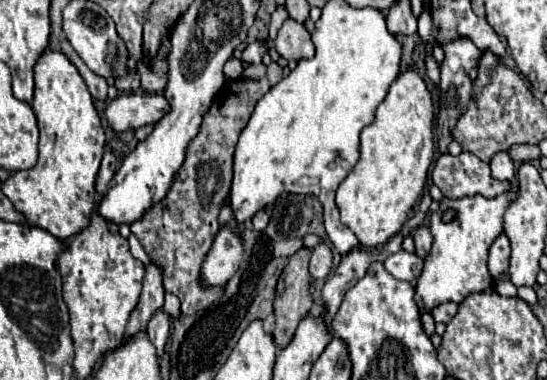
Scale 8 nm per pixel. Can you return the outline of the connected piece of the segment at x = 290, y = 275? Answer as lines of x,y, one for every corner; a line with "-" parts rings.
310,249
296,251
288,259
288,265
284,267
284,273
280,277
278,293
274,299
276,329
272,333
278,349
290,343
298,323
308,315
312,307
312,297
308,291
310,283
308,261
310,261

